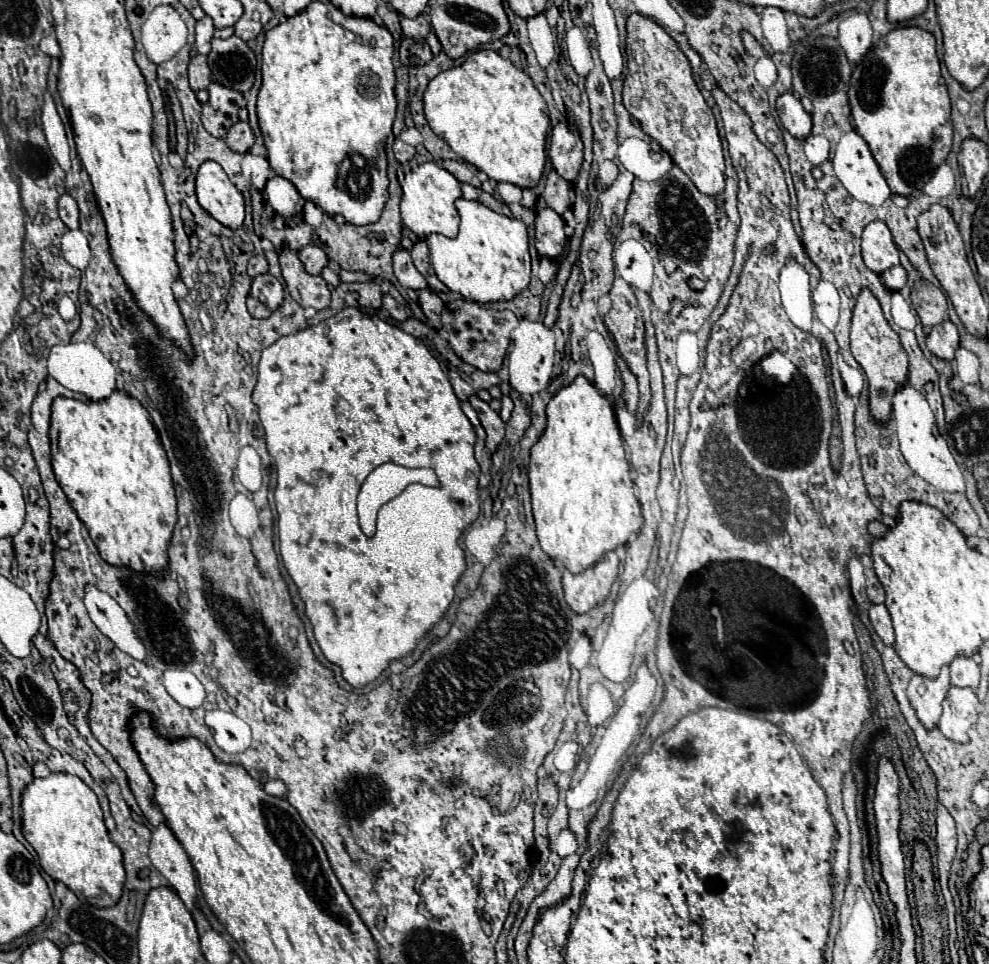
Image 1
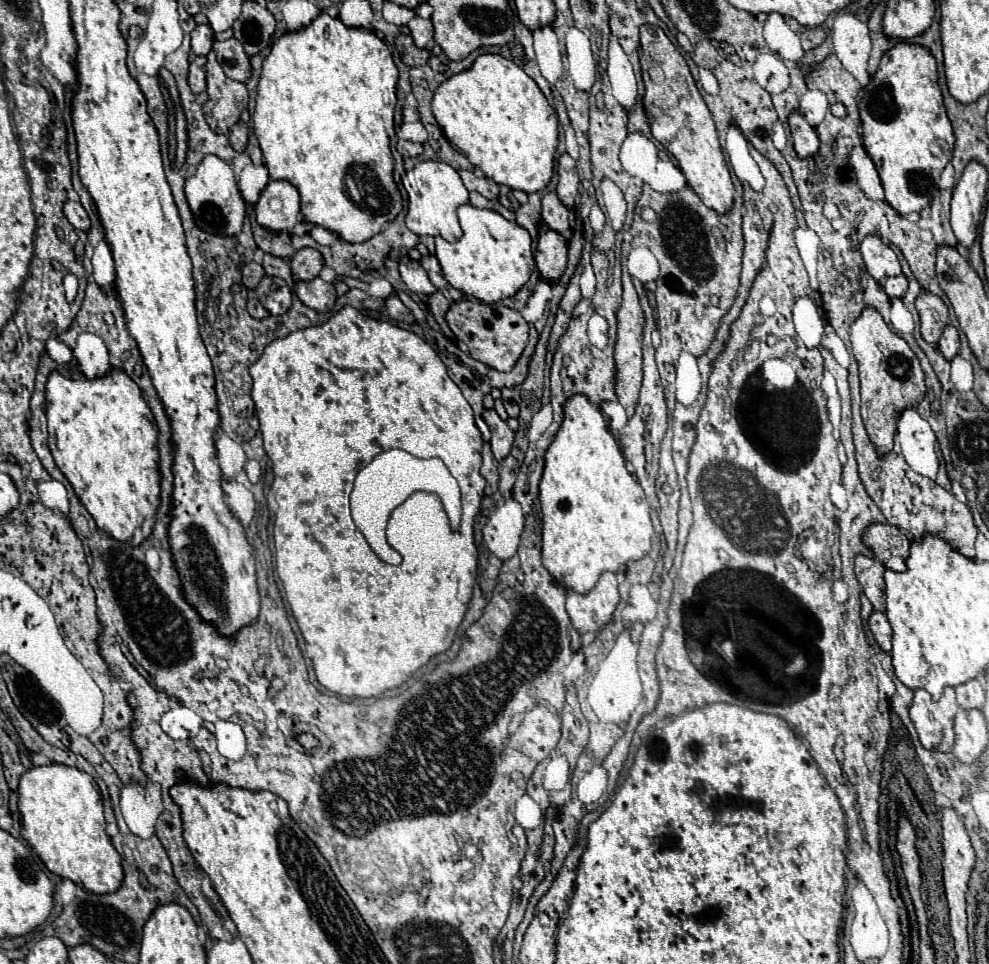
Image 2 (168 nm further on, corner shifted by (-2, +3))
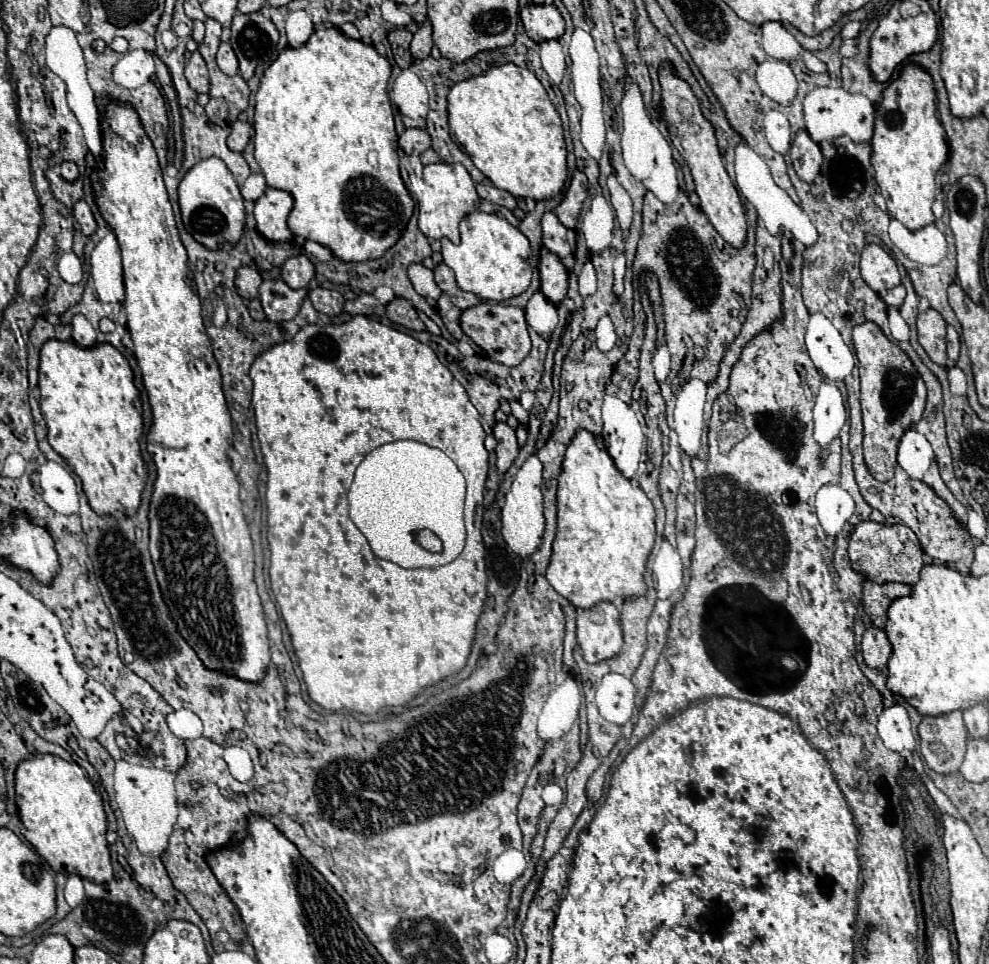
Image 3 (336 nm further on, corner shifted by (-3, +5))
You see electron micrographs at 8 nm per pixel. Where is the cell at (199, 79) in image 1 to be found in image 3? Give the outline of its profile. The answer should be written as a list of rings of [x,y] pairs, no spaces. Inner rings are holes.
[[[198,51],[192,53],[192,57],[186,63],[186,79],[188,85],[196,91],[196,93],[208,93],[210,89],[210,79],[208,79],[208,69],[206,63],[202,59],[202,55]]]

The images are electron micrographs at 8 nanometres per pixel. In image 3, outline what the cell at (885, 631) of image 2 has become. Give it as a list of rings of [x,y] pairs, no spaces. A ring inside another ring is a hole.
[[[874,627],[866,629],[864,639],[862,639],[864,663],[872,669],[884,671],[890,655],[892,655],[892,645],[890,645],[886,633],[882,629],[874,629]]]

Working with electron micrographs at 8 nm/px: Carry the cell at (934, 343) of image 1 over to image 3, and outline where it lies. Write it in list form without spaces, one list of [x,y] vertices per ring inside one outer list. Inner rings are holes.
[[[948,327],[948,357],[956,361],[958,353],[960,353],[960,335],[954,327]]]

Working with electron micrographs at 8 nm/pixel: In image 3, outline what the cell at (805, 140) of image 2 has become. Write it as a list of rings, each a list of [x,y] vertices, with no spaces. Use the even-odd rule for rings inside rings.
[[[798,131],[796,139],[792,141],[790,159],[798,177],[806,183],[814,183],[822,165],[822,151],[806,131]]]

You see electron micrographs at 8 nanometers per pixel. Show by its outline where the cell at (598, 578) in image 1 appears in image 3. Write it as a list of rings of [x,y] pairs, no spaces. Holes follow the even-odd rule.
[[[598,603],[592,609],[578,611],[578,645],[586,663],[612,659],[622,649],[620,613],[614,603]]]

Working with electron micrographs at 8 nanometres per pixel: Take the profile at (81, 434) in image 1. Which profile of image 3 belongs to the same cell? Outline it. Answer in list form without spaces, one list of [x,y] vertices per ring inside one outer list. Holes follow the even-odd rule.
[[[48,339],[40,351],[38,387],[40,409],[48,425],[48,443],[82,479],[90,507],[100,515],[114,513],[116,509],[122,509],[126,515],[134,515],[146,483],[146,465],[142,461],[138,443],[142,435],[142,401],[138,389],[134,387],[128,359],[110,343],[96,343],[94,347],[84,349],[74,341]]]

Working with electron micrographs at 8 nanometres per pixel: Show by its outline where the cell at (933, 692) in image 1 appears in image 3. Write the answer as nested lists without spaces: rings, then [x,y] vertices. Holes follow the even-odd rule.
[[[962,711],[940,717],[922,717],[918,735],[920,751],[932,771],[940,775],[952,775],[960,769],[968,739]]]

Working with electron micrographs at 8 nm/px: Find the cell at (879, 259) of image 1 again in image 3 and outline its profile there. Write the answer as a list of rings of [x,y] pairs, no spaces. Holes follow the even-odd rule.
[[[868,243],[860,255],[860,275],[866,285],[878,295],[882,295],[882,291],[888,291],[890,287],[900,285],[896,261],[880,245],[874,243]]]

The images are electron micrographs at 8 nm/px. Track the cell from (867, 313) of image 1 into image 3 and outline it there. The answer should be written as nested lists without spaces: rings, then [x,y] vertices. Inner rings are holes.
[[[876,323],[854,327],[852,345],[860,369],[860,403],[864,417],[864,463],[876,481],[894,477],[900,437],[922,419],[926,387],[908,355],[880,331]]]

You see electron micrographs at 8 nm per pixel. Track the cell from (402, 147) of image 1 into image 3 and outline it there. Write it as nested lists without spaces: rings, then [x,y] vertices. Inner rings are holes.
[[[406,129],[402,135],[400,135],[400,147],[406,155],[420,155],[424,153],[428,147],[432,145],[432,139],[430,135],[424,131],[424,129]]]

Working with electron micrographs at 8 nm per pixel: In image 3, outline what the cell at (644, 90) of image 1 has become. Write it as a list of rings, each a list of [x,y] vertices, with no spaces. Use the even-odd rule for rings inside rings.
[[[664,65],[660,69],[660,85],[662,85],[662,109],[664,109],[664,117],[668,121],[670,139],[692,169],[696,193],[700,197],[700,209],[706,213],[708,221],[714,225],[714,229],[718,231],[718,235],[726,243],[730,243],[736,249],[744,247],[746,245],[746,231],[748,231],[746,213],[744,213],[744,207],[742,207],[736,187],[724,169],[722,153],[718,149],[716,135],[714,135],[714,127],[702,115],[698,99],[692,93],[690,85],[686,81],[678,79],[670,65]]]

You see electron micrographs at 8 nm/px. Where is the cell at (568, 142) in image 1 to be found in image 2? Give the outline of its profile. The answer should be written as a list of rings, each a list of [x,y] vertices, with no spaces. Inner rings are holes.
[[[563,153],[563,155],[559,157],[557,175],[559,175],[557,195],[559,195],[559,199],[561,199],[567,207],[573,207],[573,205],[575,205],[575,197],[577,197],[577,187],[579,187],[579,175],[577,175],[575,161],[573,161],[567,153]]]

